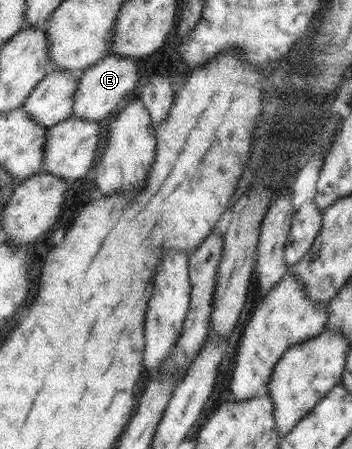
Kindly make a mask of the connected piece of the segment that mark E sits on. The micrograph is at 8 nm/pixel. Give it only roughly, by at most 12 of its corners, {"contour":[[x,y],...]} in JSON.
{"contour":[[137,60],[78,74],[73,116],[99,124],[139,90]]}

